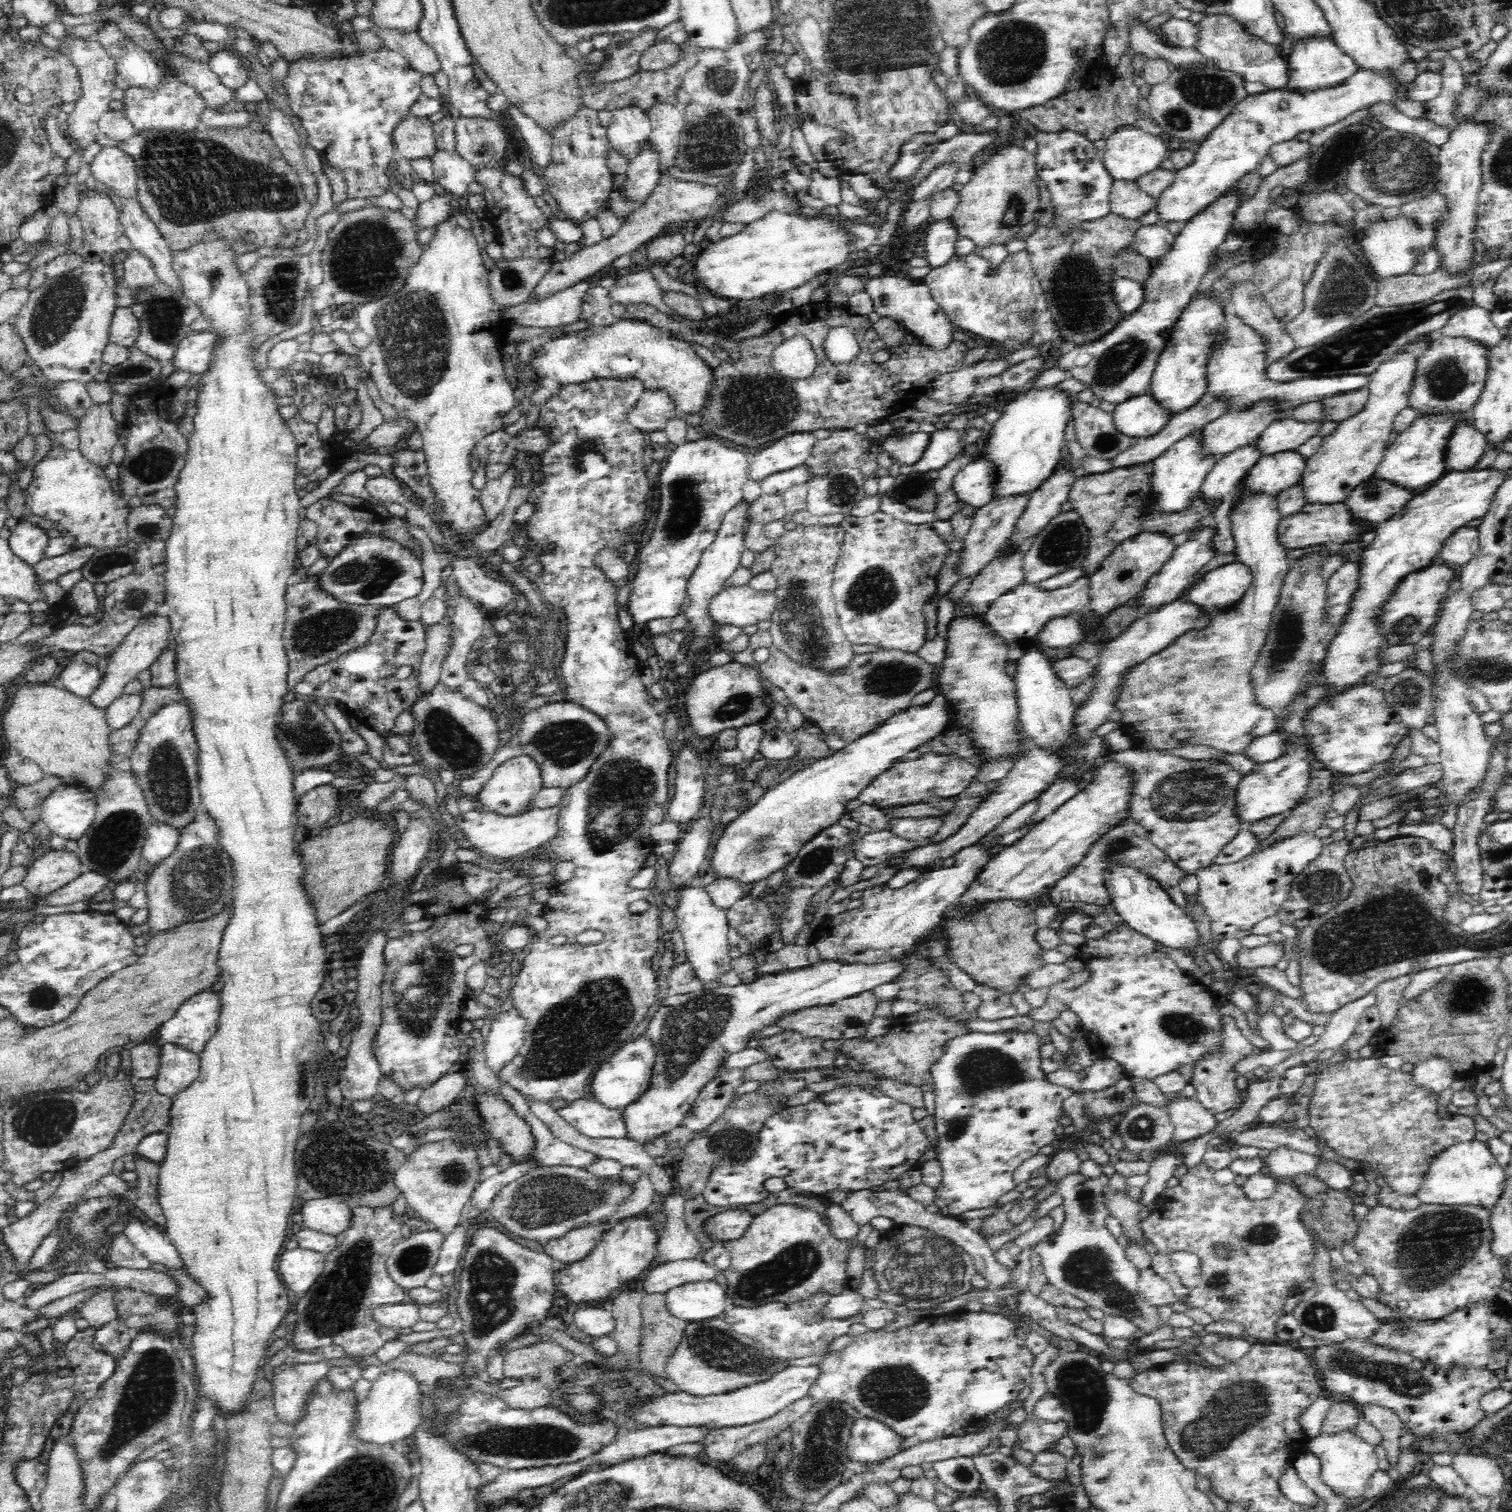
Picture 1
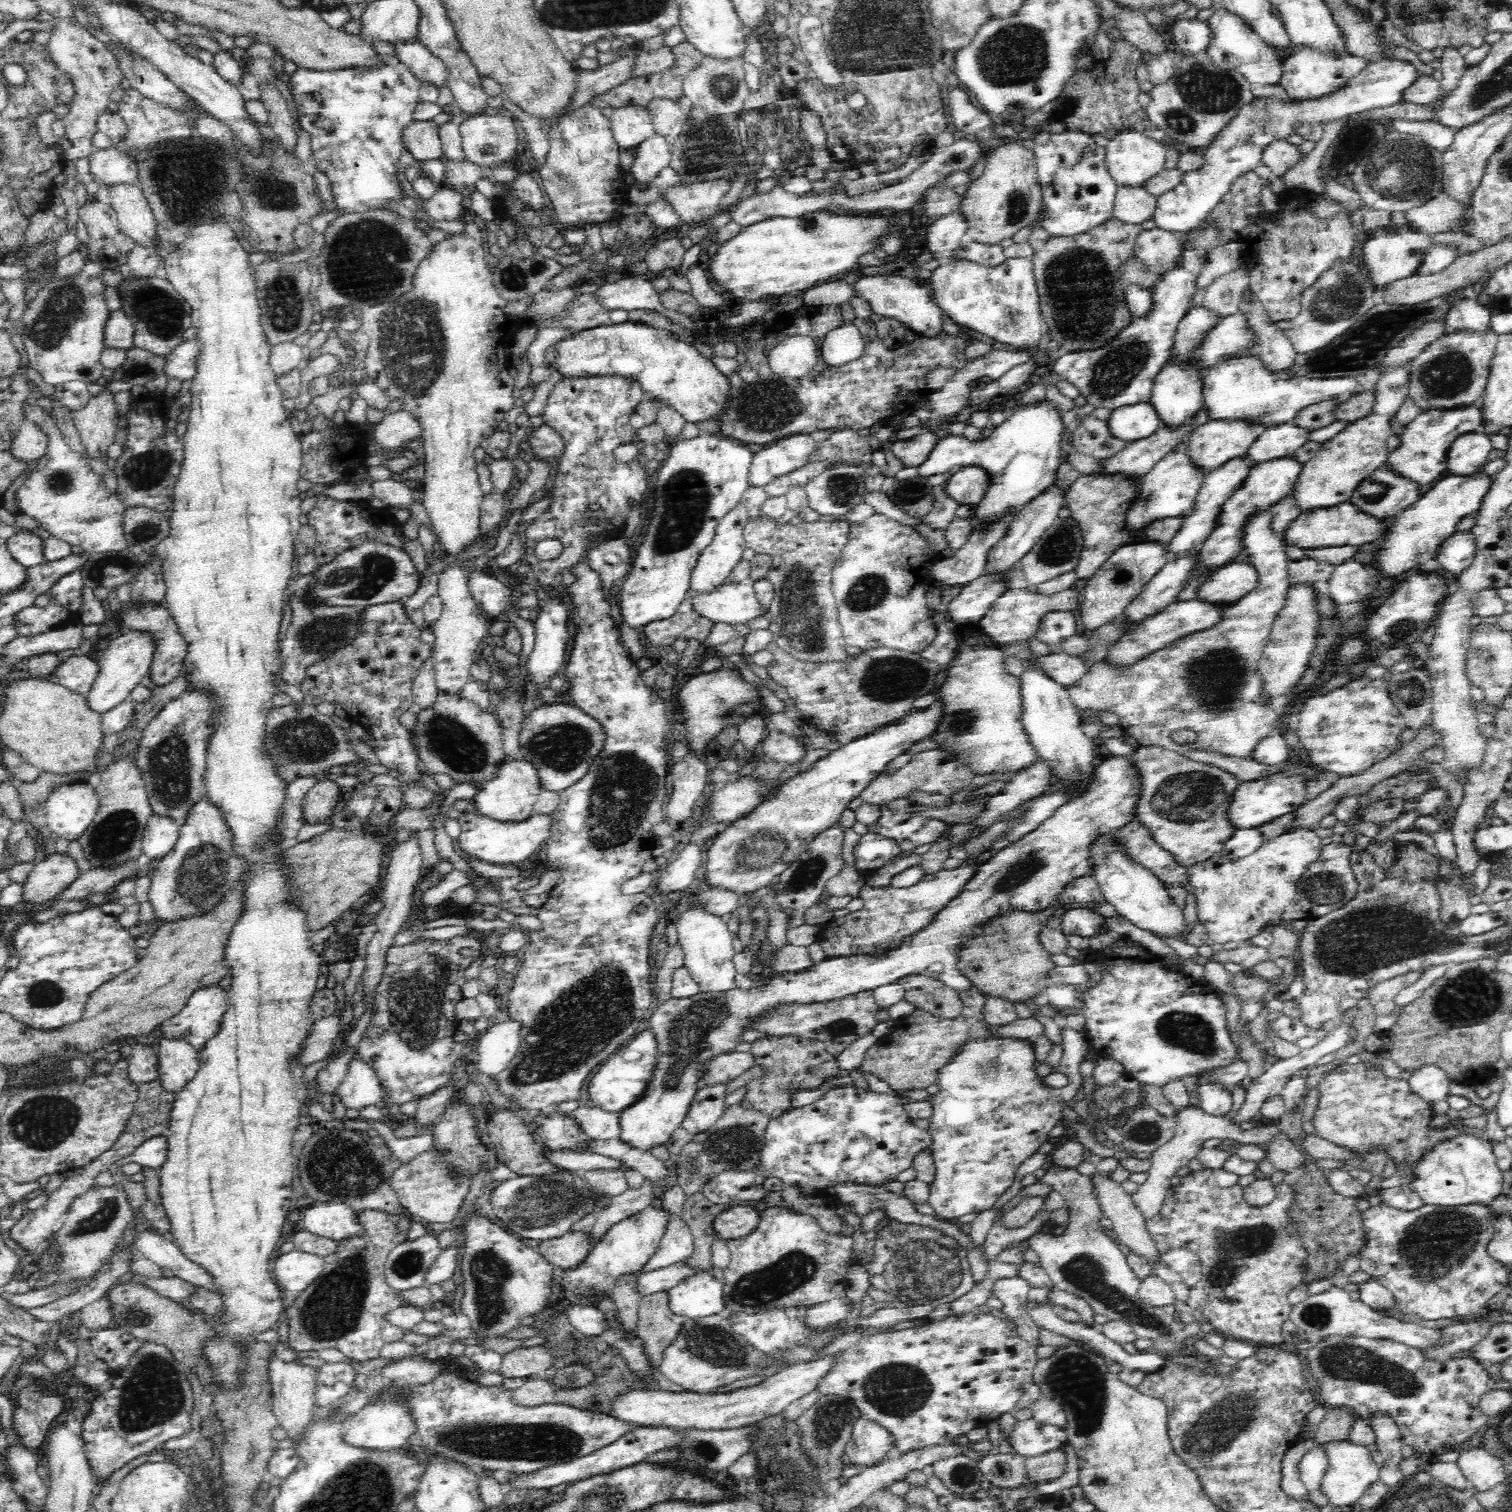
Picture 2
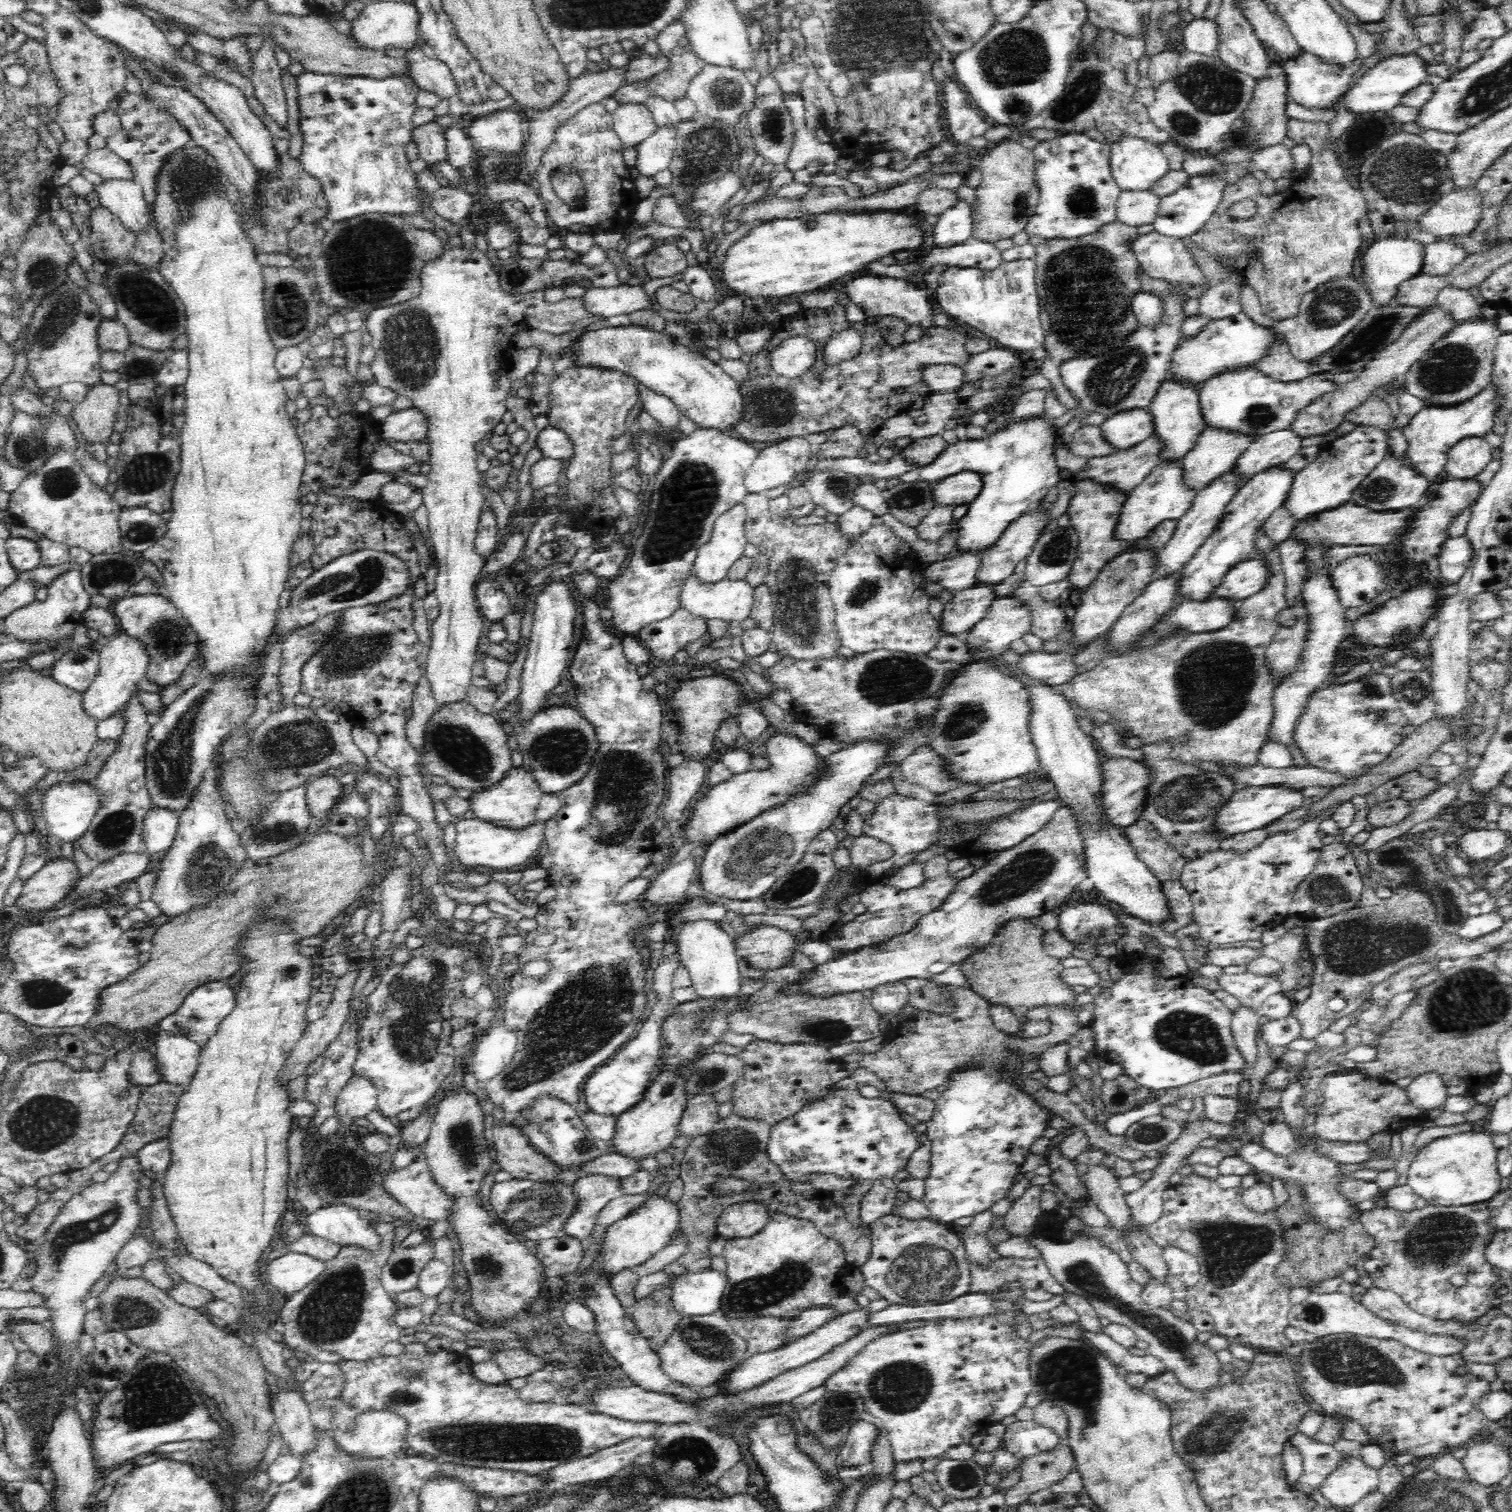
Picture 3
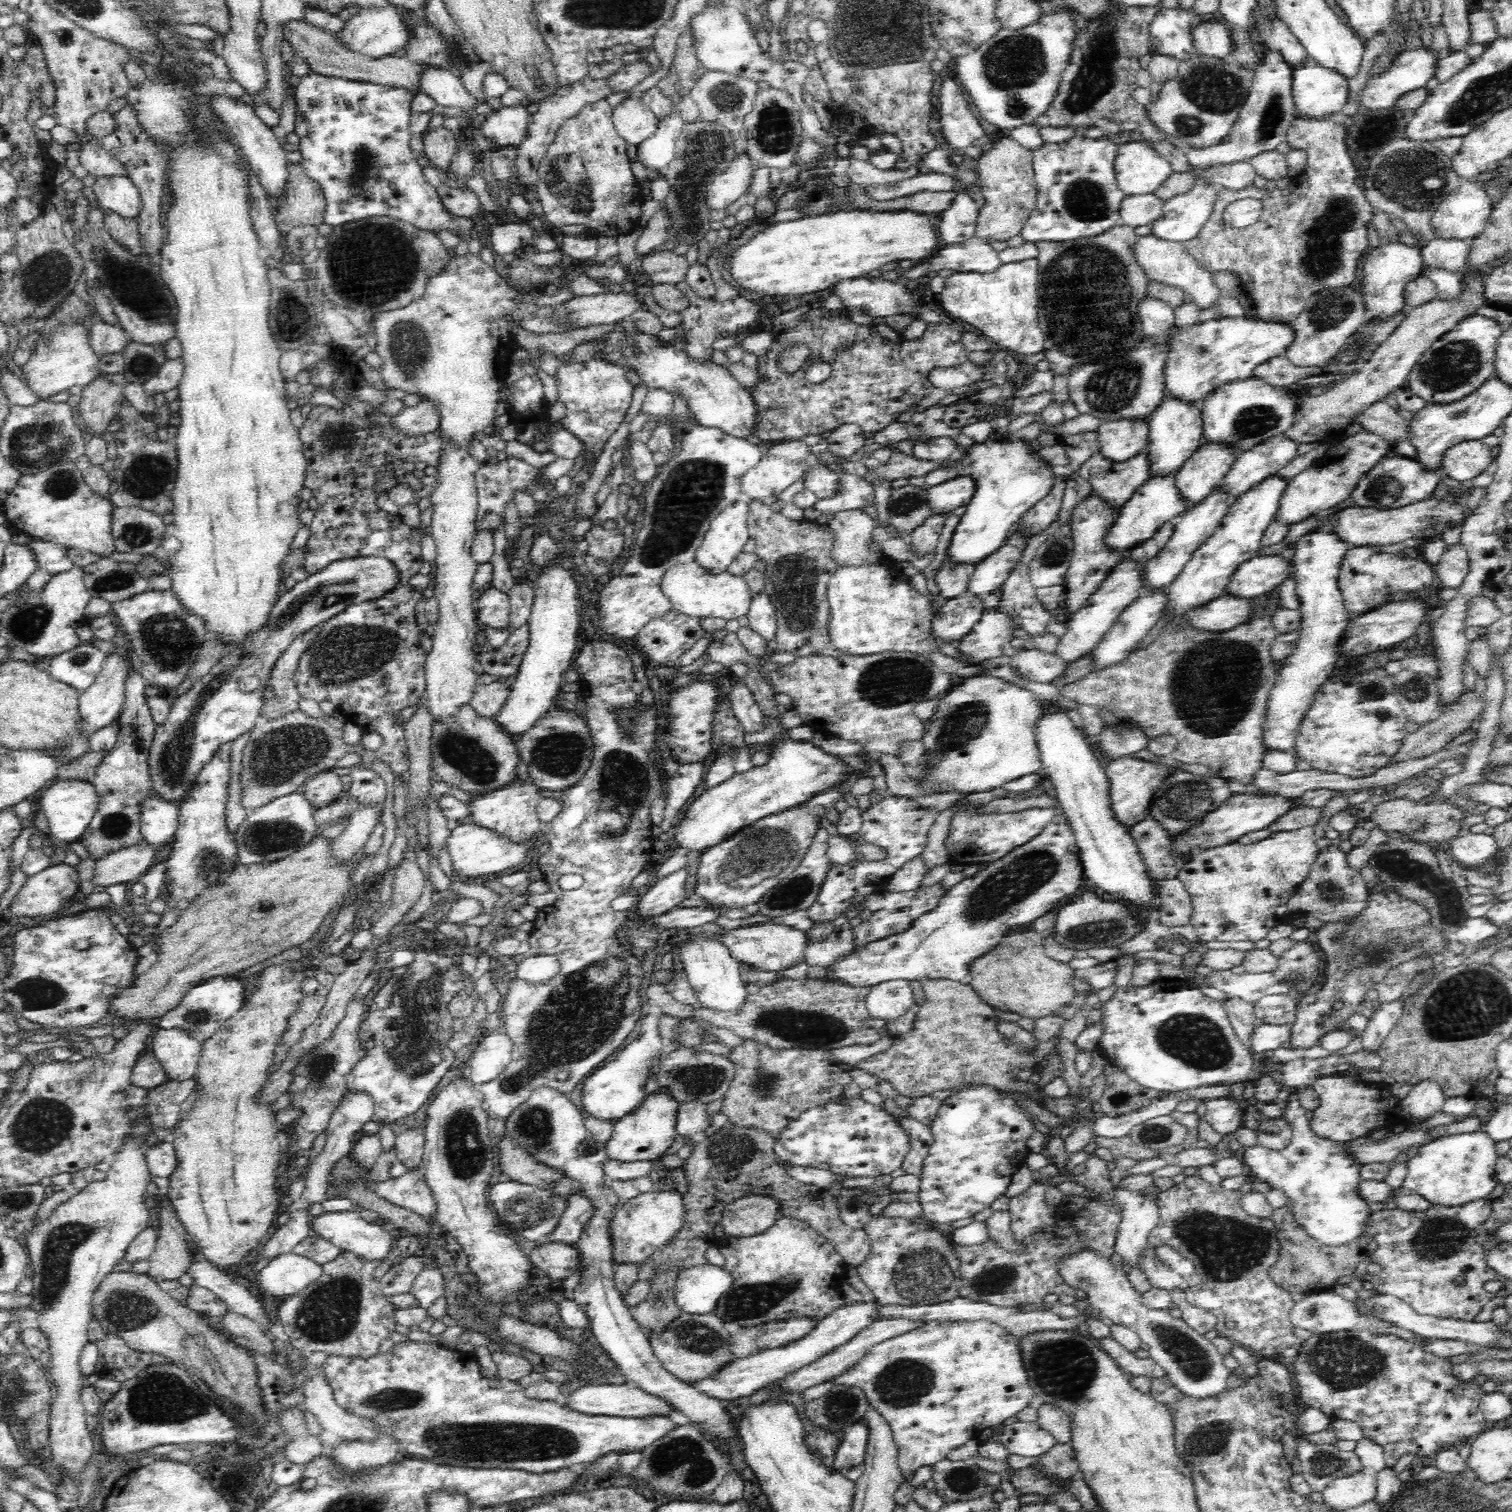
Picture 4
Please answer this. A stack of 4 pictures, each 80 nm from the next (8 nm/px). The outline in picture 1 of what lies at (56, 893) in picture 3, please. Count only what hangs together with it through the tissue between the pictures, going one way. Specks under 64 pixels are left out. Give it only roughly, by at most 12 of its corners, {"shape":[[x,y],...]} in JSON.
{"shape":[[52,850],[33,860],[21,883],[44,898],[82,873],[75,853]]}

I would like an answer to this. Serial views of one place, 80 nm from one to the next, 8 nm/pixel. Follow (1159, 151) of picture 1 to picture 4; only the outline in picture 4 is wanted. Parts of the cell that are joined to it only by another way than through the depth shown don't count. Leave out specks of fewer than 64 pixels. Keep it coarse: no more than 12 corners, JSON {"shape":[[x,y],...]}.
{"shape":[[1139,141],[1115,161],[1124,196],[1156,194],[1171,163]]}

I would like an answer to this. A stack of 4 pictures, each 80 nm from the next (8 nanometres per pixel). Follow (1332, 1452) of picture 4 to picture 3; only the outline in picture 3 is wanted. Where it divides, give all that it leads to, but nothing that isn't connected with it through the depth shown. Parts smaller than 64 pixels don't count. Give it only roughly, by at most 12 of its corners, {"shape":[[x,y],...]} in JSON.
{"shape":[[1300,1432],[1290,1439],[1299,1450],[1298,1480],[1316,1490],[1350,1455]]}

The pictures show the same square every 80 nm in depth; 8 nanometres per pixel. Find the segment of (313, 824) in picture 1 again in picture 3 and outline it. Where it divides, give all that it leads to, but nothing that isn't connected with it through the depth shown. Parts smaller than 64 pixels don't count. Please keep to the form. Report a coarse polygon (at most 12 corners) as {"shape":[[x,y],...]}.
{"shape":[[338,773],[315,777],[305,787],[317,822],[342,796]]}

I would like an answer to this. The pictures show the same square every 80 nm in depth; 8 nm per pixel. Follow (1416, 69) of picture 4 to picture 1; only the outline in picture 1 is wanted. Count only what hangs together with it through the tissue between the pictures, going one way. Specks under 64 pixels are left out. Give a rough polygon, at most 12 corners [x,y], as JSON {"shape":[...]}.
{"shape":[[1359,68],[1343,86],[1249,95],[1157,197],[1184,229],[1274,144],[1393,104],[1403,76]]}

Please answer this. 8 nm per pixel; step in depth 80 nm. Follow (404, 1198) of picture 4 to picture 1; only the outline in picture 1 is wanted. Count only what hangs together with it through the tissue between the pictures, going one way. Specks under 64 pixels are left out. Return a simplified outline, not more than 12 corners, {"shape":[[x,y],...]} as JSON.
{"shape":[[420,1145],[394,1173],[412,1218],[452,1234],[482,1169],[474,1146]]}

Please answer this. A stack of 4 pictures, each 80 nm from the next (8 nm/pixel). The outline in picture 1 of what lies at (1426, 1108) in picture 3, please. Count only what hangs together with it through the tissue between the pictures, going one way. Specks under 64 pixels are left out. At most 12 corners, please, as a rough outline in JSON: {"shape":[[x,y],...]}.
{"shape":[[1444,1059],[1410,1067],[1412,1084],[1438,1096],[1456,1076]]}

